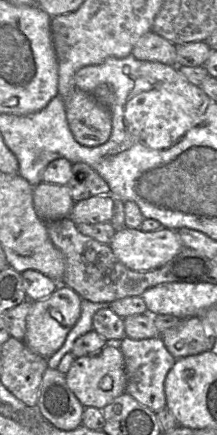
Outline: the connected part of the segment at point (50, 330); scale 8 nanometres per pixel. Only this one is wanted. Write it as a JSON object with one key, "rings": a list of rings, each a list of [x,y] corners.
{"rings":[[[60,284],[50,296],[32,301],[32,307],[26,318],[26,333],[23,342],[29,349],[44,358],[51,357],[62,347],[69,331],[78,321],[81,301],[82,298],[77,292],[66,285]]]}

